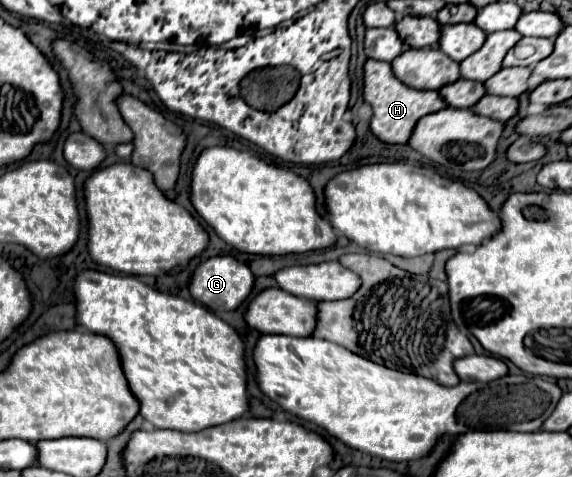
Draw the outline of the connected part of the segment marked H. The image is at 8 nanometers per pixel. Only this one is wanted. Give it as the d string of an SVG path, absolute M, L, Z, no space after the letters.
M368 59L364 65L364 99L374 107L370 127L374 135L386 143L408 143L418 119L448 107L448 103L440 97L438 91L418 91L406 87L388 67L388 63L376 63L374 59Z

